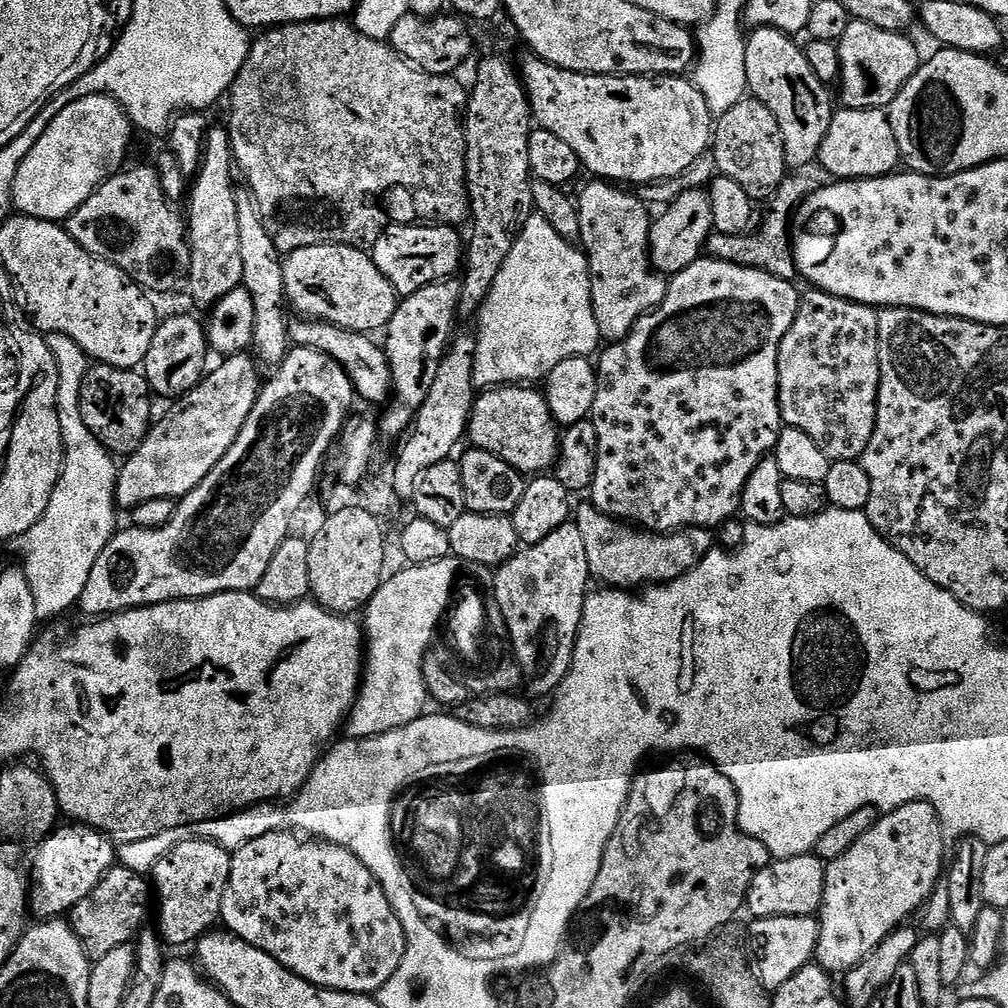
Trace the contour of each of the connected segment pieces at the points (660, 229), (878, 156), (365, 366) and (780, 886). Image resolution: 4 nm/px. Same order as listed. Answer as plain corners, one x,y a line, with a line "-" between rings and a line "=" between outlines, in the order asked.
707,191
684,192
661,212
664,213
653,219
652,229
648,232
648,258
657,272
671,278
701,259
708,238
714,231
=
846,108
833,111
830,130
826,130
826,138
822,138
822,146
818,163
836,180
869,180
879,176
891,176
901,167
898,138
894,138
894,130
888,121
888,114
882,108
=
292,318
288,321
288,338
295,347
318,350
334,358
334,362
338,362
338,366
344,368
359,399
361,396
368,404
387,405
392,394
392,375
388,365
388,355
377,341
376,344
372,341
375,339
371,335
351,332
337,324
326,324
322,320
=
815,854
799,856
798,858
786,858
785,860
772,860
761,872
758,873
754,878
754,882
750,886
746,901
747,911
752,911
753,913
751,915
756,918
770,918
771,916
816,916
820,911
822,898
824,897
824,883
826,882
826,874
824,873
825,867
825,861
821,860
820,857

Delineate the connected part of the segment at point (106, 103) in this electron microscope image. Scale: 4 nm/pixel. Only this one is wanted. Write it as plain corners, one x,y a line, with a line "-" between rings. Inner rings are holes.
101,94
70,102
46,126
30,154
22,158
12,186
12,208
21,216
67,221
98,185
125,167
124,159
132,148
132,132
132,119
113,96

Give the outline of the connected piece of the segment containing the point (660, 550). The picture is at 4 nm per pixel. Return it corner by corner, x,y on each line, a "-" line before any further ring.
590,502
575,505
574,523
578,531
582,533
582,543
586,546
586,562
588,563
588,575
601,581
601,585
621,590
640,590
645,586
654,584
666,584
669,580
676,580
682,574
686,574
697,564
706,553
714,547
713,533
706,528
682,528
675,532
649,532
641,530
623,520
615,520
612,516
599,512

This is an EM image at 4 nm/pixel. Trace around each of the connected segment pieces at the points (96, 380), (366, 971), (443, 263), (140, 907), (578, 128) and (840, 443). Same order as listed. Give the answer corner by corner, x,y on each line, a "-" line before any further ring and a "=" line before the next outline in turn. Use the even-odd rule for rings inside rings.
96,362
89,367
86,378
82,378
82,422
86,422
86,430
90,430
90,434
94,434
94,438
108,452
120,458
127,458
135,453
145,440
153,421
151,399
153,400
153,397
150,395
148,377
143,371
115,368
=
292,830
262,834
262,838
254,838
254,842
246,842
246,846
242,846
232,853
230,882
226,882
226,894
222,894
220,920
223,927
232,935
242,938
246,942
250,942
250,946
270,954
279,964
286,966
286,970
298,974
298,978
302,978
311,984
317,984
320,988
329,988
335,992
376,994
379,988
384,988
391,982
392,975
396,971
397,973
401,971
406,946
408,945
402,922
396,916
395,910
390,906
382,886
374,878
374,874
370,874
370,870
366,870
366,866
362,866
362,862
353,852
337,844
329,844
327,840
305,838
=
392,222
384,232
375,237
376,245
370,248
372,261
382,270
385,278
394,286
397,297
403,298
422,290
422,286
434,284
437,280
447,280
457,275
462,264
462,236
455,227
441,226
431,222
=
113,866
102,882
98,882
98,886
94,886
94,890
72,908
70,923
83,942
88,959
95,962
110,954
110,950
118,950
118,946
132,944
141,931
140,923
147,912
150,912
149,881
134,870
=
528,54
524,60
524,72
522,71
524,81
524,91
528,94
528,105
532,107
532,119
541,129
556,134
562,138
566,145
580,159
583,171
586,173
593,172
593,177
599,178
605,182
615,182
620,186
632,186
628,184
658,185
661,181
673,179
682,175
687,169
709,151
712,143
712,133
714,131
714,117
712,112
707,108
706,98
697,90
691,79
683,75
678,76
591,76
585,72
571,72
565,68
554,66
550,62
540,59
535,54
=
819,290
801,295
800,309
778,350
778,398
780,419
787,427
802,430
830,461
859,461
876,425
876,399
880,389
878,362
878,318
880,312
868,304
843,300

